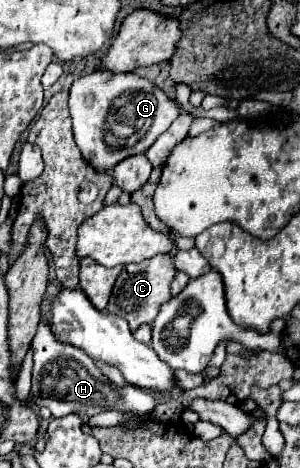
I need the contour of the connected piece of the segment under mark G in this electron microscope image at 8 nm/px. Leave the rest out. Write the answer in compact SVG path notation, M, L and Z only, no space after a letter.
M92 72L76 80L70 88L70 116L74 124L74 140L82 158L94 172L108 172L118 162L144 154L160 134L178 118L178 106L154 82L138 74Z

